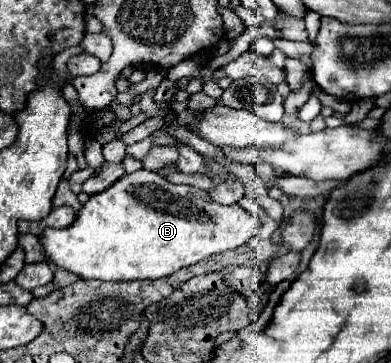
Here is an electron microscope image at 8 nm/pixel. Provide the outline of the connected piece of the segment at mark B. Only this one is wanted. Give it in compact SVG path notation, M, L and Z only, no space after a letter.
M137 170L133 174L125 174L123 180L117 180L111 188L105 192L91 196L87 204L83 206L81 214L73 222L73 226L65 230L47 228L43 236L39 238L45 250L45 256L85 278L85 280L153 280L169 276L185 266L197 264L199 260L239 248L247 244L259 230L259 218L241 208L235 206L221 206L217 202L209 200L209 194L205 190L199 190L195 186L177 186L167 182L161 174L149 172L149 170Z

